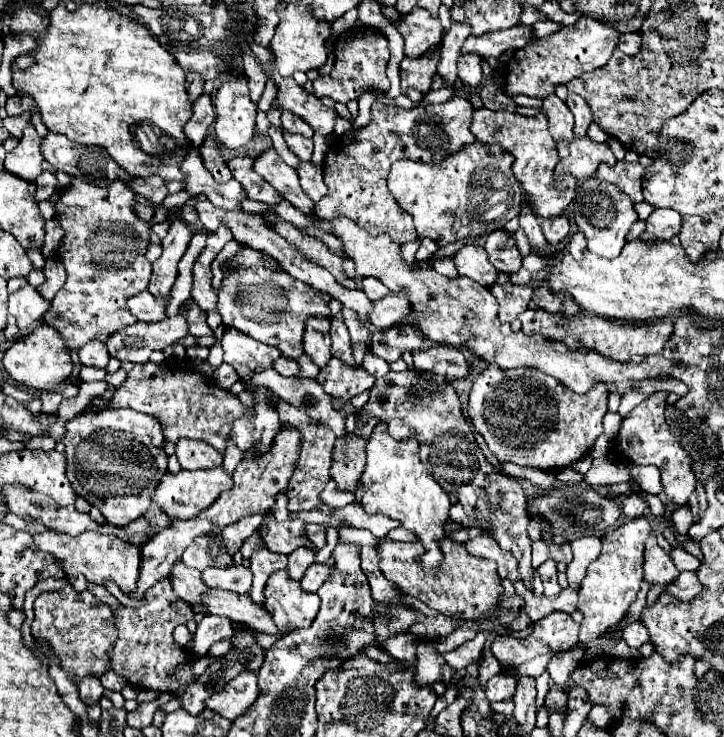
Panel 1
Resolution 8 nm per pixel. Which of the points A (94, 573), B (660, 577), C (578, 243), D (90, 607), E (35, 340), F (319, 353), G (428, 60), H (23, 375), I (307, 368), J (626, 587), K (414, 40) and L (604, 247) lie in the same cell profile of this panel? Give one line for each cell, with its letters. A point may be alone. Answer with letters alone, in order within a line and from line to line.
A
B
C
D
E H
F
G
I
J
K
L

